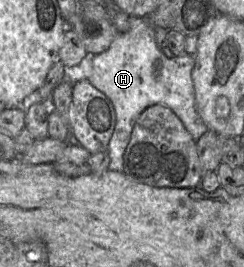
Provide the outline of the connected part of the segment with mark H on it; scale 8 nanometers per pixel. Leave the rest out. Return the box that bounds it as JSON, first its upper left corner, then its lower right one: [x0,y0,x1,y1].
[89,17,207,171]

